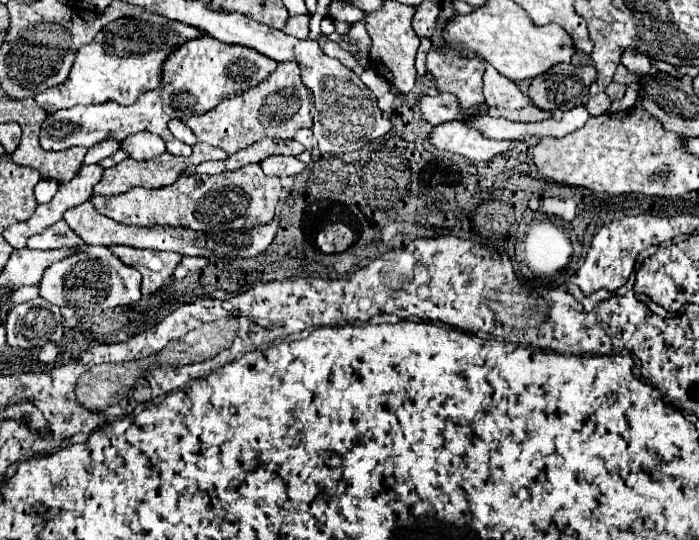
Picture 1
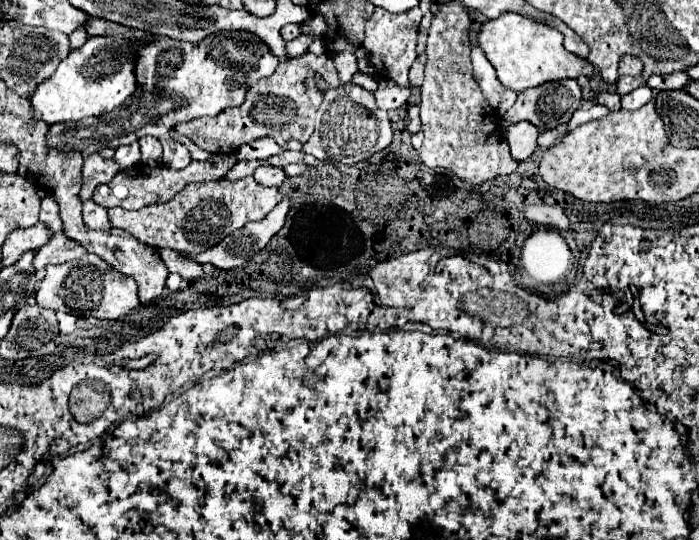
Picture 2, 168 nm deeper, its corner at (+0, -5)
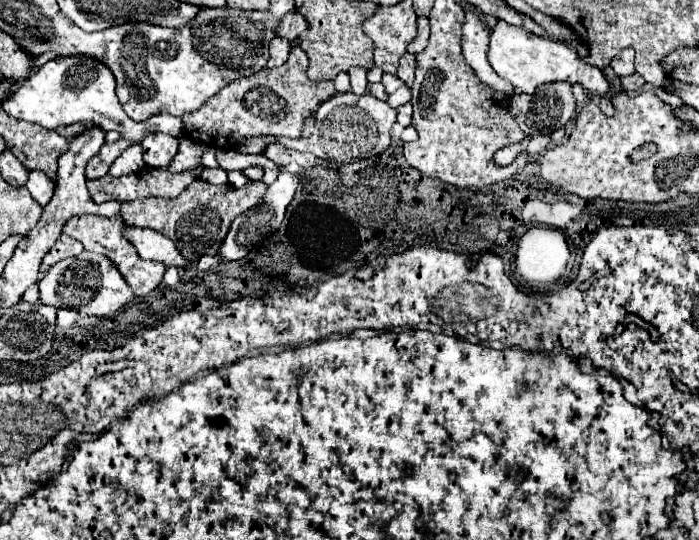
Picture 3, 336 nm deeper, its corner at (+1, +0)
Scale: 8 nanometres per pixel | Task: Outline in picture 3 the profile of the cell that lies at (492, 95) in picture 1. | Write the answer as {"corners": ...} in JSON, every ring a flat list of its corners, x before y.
{"corners":[[466,12,466,24,462,28,462,52,464,52,468,66,474,70,474,74,478,76,480,82,488,84,496,92,512,96,514,94,512,84,502,80,488,62,488,56,486,56,488,36,490,36,490,30,478,18,478,14]]}

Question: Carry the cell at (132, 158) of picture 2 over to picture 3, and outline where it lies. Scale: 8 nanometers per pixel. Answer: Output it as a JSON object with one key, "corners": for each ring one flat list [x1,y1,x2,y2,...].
{"corners":[[58,56,56,60,46,62,34,76,26,78,20,88,14,90,10,100,2,104,8,116,14,116,18,120,34,122,44,128,56,130,60,126,76,124,76,122,96,122,104,130,116,130,124,140,132,140,134,144,140,144,150,130,152,132,166,132,170,136,182,136,182,118,170,116,170,114,156,114,150,120,136,124,132,122,116,96,116,78,112,70,92,58,92,56]]}

